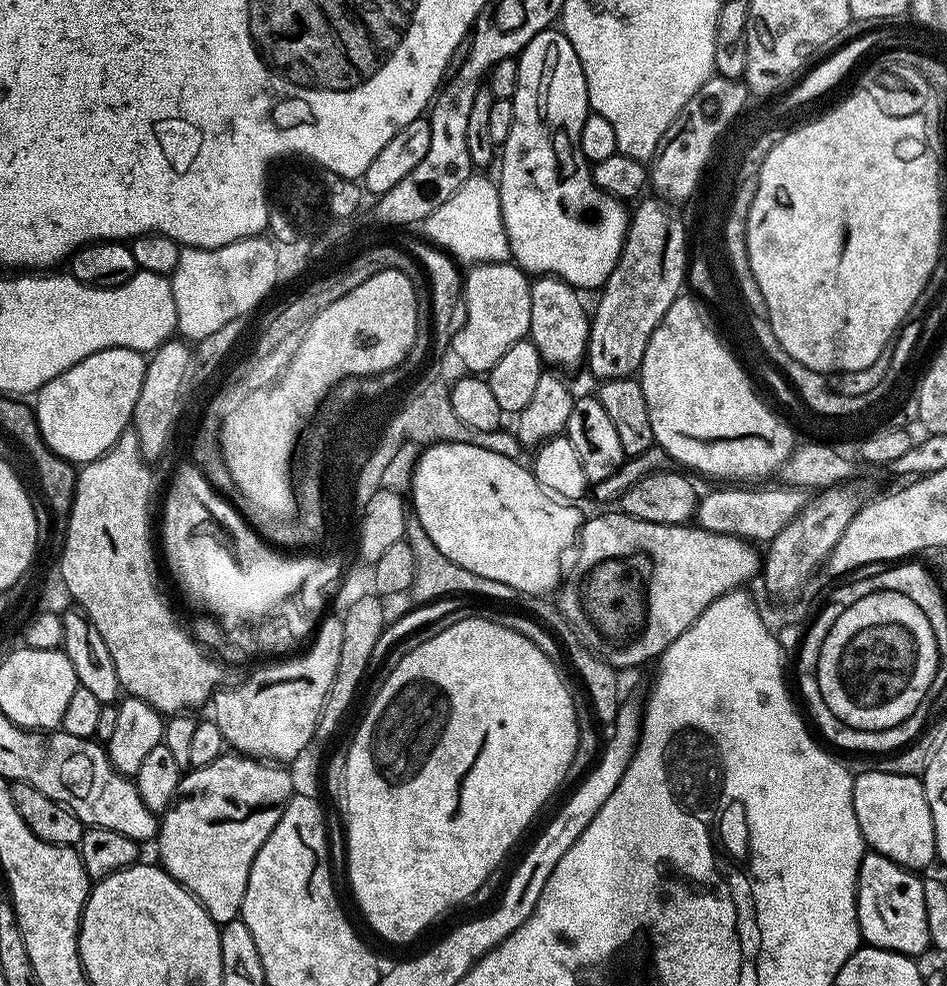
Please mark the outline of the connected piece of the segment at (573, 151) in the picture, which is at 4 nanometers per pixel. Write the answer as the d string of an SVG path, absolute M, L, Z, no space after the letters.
M549 30L539 32L520 51L516 65L518 86L511 98L514 126L510 126L510 138L506 138L498 156L500 205L512 260L529 274L559 276L577 290L599 290L622 254L630 212L625 201L606 194L592 181L592 169L580 149L582 122L590 115L588 87L580 59L563 31Z

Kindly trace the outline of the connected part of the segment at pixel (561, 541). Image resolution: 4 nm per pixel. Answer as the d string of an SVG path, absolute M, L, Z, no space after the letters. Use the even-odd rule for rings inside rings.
M446 441L429 443L429 448L411 465L410 508L422 530L442 550L450 562L490 578L506 582L518 594L540 596L543 592L555 593L562 583L560 555L564 548L571 549L578 539L582 515L575 503L565 502L547 492L532 473L531 467L519 464L516 456L494 453L482 446Z

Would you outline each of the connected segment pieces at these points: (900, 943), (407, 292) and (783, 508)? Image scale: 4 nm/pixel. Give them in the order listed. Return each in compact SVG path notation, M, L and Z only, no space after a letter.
M865 851L856 883L856 913L860 927L860 939L865 945L874 948L885 948L901 956L920 958L924 951L929 951L930 934L926 930L926 902L922 899L922 883L908 884L909 869L896 864L882 854Z
M382 270L376 272L370 278L366 279L366 282L362 282L362 286L357 286L354 290L350 290L338 299L338 302L330 302L330 306L326 306L326 310L322 310L322 314L318 314L309 323L307 330L305 331L305 337L302 338L301 346L298 347L298 352L294 354L293 360L284 368L284 372L281 373L279 379L273 381L267 387L253 389L247 393L248 398L241 402L237 406L236 412L234 410L228 410L225 414L224 422L221 425L219 434L220 450L224 455L226 466L229 468L230 476L236 484L236 491L240 496L244 495L250 503L256 504L257 509L270 510L276 512L281 516L289 516L297 511L296 505L296 490L293 488L294 472L288 463L292 460L292 455L298 452L298 445L301 443L302 435L300 431L304 427L309 427L312 415L316 412L316 407L320 408L325 396L331 391L333 387L340 380L345 379L348 376L379 376L382 372L389 372L392 369L397 369L403 360L408 356L408 351L414 346L415 332L418 324L418 302L416 301L416 291L412 285L412 280L406 278L406 274L402 274L398 270Z
M716 486L713 492L699 497L695 523L714 534L737 536L749 542L769 542L787 523L803 510L806 496L799 487L779 486Z

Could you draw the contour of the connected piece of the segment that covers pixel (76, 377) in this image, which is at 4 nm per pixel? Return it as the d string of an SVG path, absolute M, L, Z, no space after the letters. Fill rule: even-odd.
M107 348L98 354L90 354L90 358L82 358L82 362L70 366L70 370L58 374L58 378L40 387L34 396L34 407L42 438L48 443L50 450L77 466L96 460L106 450L110 450L110 446L114 446L124 429L131 425L132 411L138 402L138 390L142 390L145 363L145 357L141 353L129 348Z

